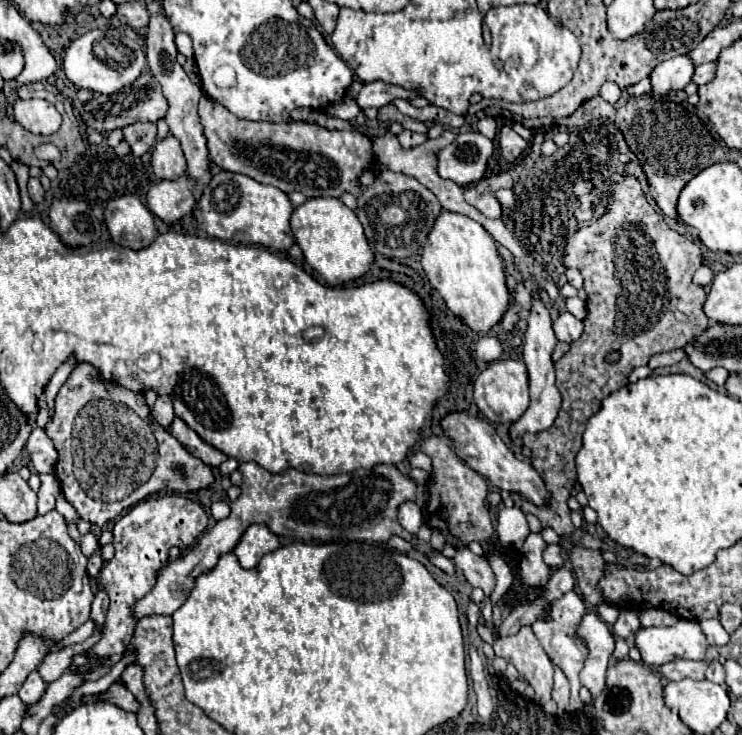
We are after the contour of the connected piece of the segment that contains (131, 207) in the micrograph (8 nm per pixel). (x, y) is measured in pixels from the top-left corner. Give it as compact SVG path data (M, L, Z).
M131 194L107 202L105 224L111 238L127 248L145 248L157 236L153 214Z

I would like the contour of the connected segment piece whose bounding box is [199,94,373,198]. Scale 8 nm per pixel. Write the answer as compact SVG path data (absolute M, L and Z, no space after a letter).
M205 94L199 102L199 118L203 124L203 134L207 136L209 158L219 168L251 176L253 180L275 186L283 192L297 190L307 198L341 198L343 192L359 196L361 186L357 184L357 176L373 162L371 142L359 132L327 130L307 122L273 124L239 120Z

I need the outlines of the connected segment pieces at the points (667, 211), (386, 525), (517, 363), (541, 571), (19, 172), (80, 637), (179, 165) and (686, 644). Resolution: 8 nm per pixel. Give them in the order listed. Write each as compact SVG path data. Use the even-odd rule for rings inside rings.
M643 94L639 98L627 100L625 104L613 106L605 102L601 96L597 96L595 100L587 100L587 104L583 104L583 108L579 108L579 112L575 112L573 116L556 119L554 123L581 129L591 122L591 118L603 118L603 120L613 122L617 130L625 136L629 150L637 156L647 176L649 194L653 196L661 212L669 218L677 218L675 200L683 184L687 184L687 180L691 180L691 176L699 174L703 168L715 162L721 162L725 158L721 144L711 136L703 120L695 112L683 108L677 102L669 102L669 100L661 100L661 98Z
M243 462L243 484L241 496L231 502L229 518L217 522L209 532L197 540L197 544L179 556L175 562L169 562L159 570L159 578L151 592L137 600L131 608L135 620L145 616L159 616L175 612L189 596L195 586L195 580L201 574L207 574L215 568L219 558L227 552L233 552L239 544L243 532L249 524L267 524L277 536L289 536L297 540L321 540L321 542L339 542L339 540L375 540L387 542L391 536L401 536L411 542L411 534L403 530L397 522L397 512L403 502L415 502L417 488L407 482L395 466L377 464L371 470L359 468L355 472L321 476L307 474L289 468L283 474L271 474L265 468L259 468L255 462Z
M501 360L489 364L475 380L475 404L493 424L509 424L519 420L529 406L529 376L521 360Z
M529 534L523 544L523 560L521 560L521 578L529 586L545 586L549 580L551 568L543 562L541 552L545 542L539 534Z
M13 162L11 164L15 176L17 176L17 184L19 184L19 192L21 192L21 200L23 200L23 208L31 206L31 200L27 196L27 180L29 180L29 166L21 164L21 162Z
M89 618L82 626L75 630L72 634L60 640L53 646L51 653L61 650L65 646L70 646L76 643L83 642L94 632L94 622Z
M169 134L167 138L163 138L155 144L151 166L159 180L163 180L163 178L175 180L175 176L181 176L187 170L181 144L173 134Z
M679 618L679 622L669 628L641 628L637 632L635 644L643 656L643 662L649 664L651 668L677 660L677 658L705 660L705 648L707 648L707 640L705 640L699 624L695 620L685 620L685 618Z

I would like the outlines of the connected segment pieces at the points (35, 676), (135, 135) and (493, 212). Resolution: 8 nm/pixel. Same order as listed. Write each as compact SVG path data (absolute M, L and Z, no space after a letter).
M31 672L27 676L27 680L23 682L21 690L19 690L19 698L25 702L25 704L35 704L39 702L39 698L45 694L45 688L47 684L41 680L39 672Z
M137 122L123 128L125 140L131 144L131 152L135 156L143 156L153 144L157 136L157 126L153 122Z
M467 186L463 188L465 200L475 206L483 216L487 218L501 218L501 204L493 194L487 192L479 192L475 186Z

